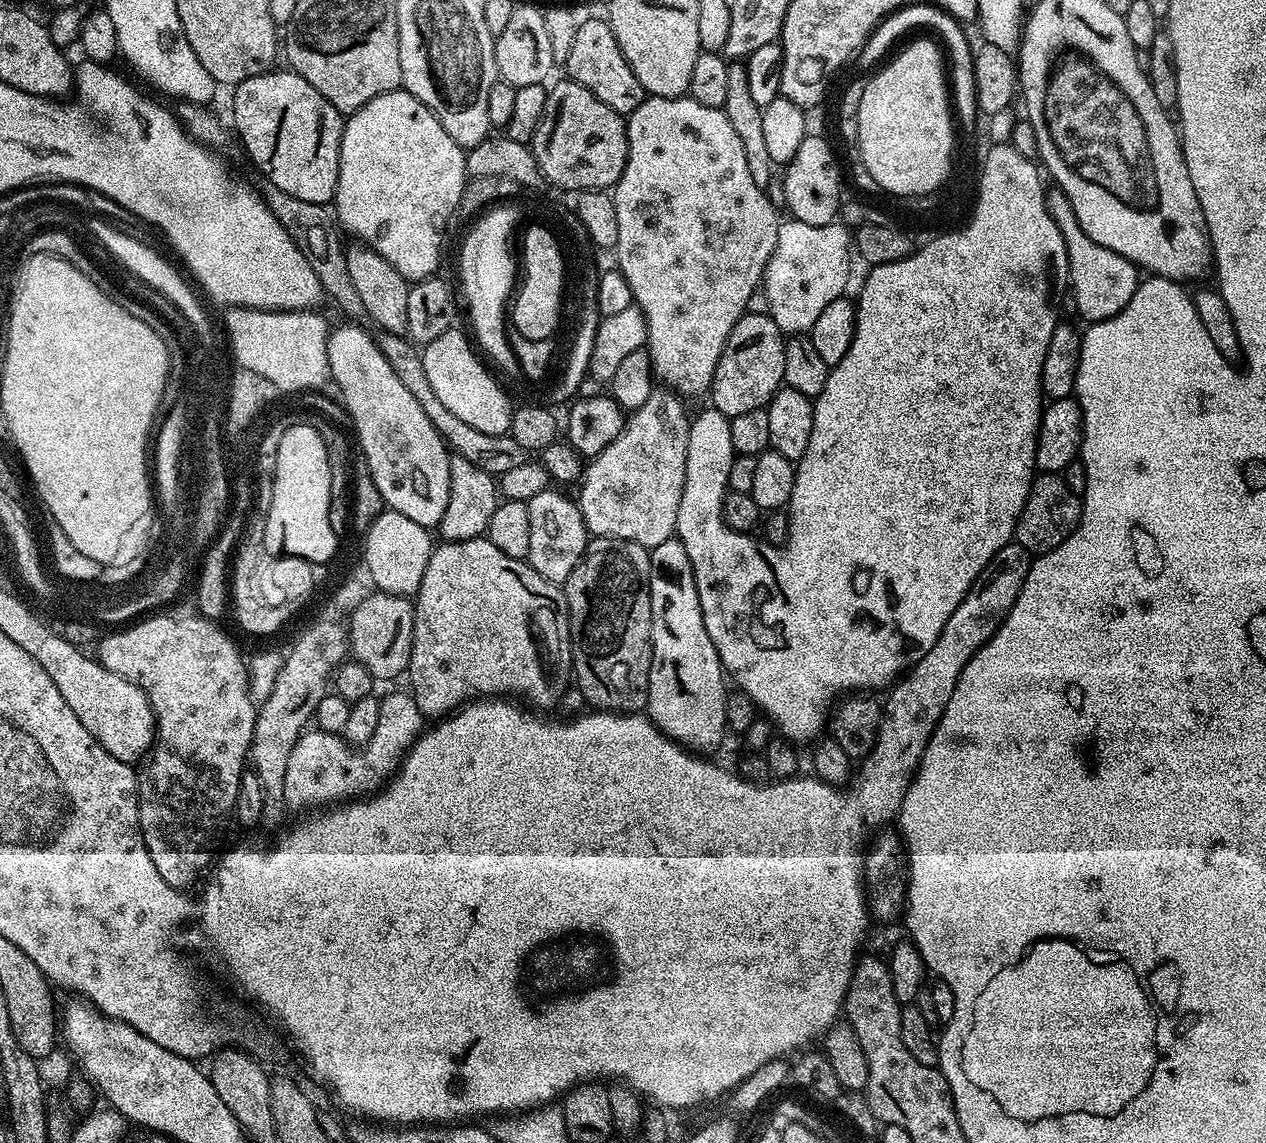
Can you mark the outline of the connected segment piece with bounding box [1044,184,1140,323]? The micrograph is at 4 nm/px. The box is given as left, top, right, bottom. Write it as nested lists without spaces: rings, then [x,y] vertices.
[[[1057,184],[1045,187],[1044,201],[1050,218],[1054,219],[1067,246],[1068,276],[1070,288],[1073,288],[1074,300],[1085,321],[1096,323],[1118,315],[1129,305],[1140,281],[1140,274],[1135,264],[1122,258],[1117,252],[1099,248],[1081,229],[1081,224],[1074,214],[1070,200]]]

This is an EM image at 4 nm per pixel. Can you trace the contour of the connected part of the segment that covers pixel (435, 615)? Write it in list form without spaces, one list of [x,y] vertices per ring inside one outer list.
[[[487,538],[454,540],[433,547],[432,557],[428,559],[426,566],[426,574],[420,583],[420,591],[414,596],[414,607],[416,609],[414,638],[412,639],[412,653],[406,680],[412,683],[410,694],[415,698],[418,710],[425,718],[443,718],[463,708],[465,704],[481,698],[519,698],[525,705],[533,704],[533,706],[528,705],[533,709],[544,710],[540,708],[554,707],[563,698],[568,684],[570,688],[570,681],[574,676],[572,671],[572,631],[568,625],[568,603],[564,597],[563,587],[542,578],[542,574],[535,572],[531,564],[502,554],[502,550],[498,550],[498,546],[494,546]]]

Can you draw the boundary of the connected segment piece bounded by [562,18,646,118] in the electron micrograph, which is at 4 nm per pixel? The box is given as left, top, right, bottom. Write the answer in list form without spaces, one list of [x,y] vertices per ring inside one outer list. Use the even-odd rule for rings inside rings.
[[[585,18],[582,26],[578,26],[578,35],[570,46],[570,54],[562,61],[562,64],[563,67],[568,67],[567,79],[590,90],[590,94],[594,94],[598,102],[606,102],[610,110],[627,118],[631,112],[638,110],[640,104],[644,103],[646,93],[642,82],[638,82],[634,70],[630,70],[630,62],[626,62],[607,19],[596,19]]]

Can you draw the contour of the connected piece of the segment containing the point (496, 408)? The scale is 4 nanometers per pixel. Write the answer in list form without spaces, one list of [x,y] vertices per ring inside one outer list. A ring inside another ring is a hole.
[[[456,326],[447,328],[441,336],[423,345],[426,378],[439,401],[455,417],[484,434],[505,435],[511,429],[514,408],[504,408],[504,400],[500,400],[501,385],[480,365],[479,358],[472,353],[470,340],[468,345],[467,338],[458,329]]]

